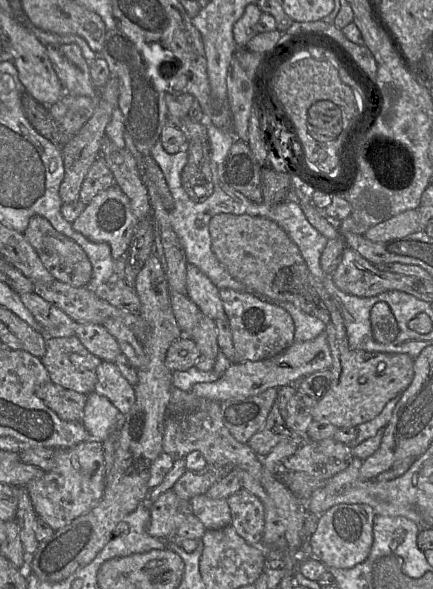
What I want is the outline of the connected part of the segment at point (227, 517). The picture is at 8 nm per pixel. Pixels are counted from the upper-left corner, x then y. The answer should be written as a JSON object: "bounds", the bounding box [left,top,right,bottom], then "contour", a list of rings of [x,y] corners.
{"bounds":[190,495,231,530],"contour":[[[197,495],[190,500],[192,514],[207,530],[218,530],[231,525],[231,512],[227,499],[211,499]]]}

